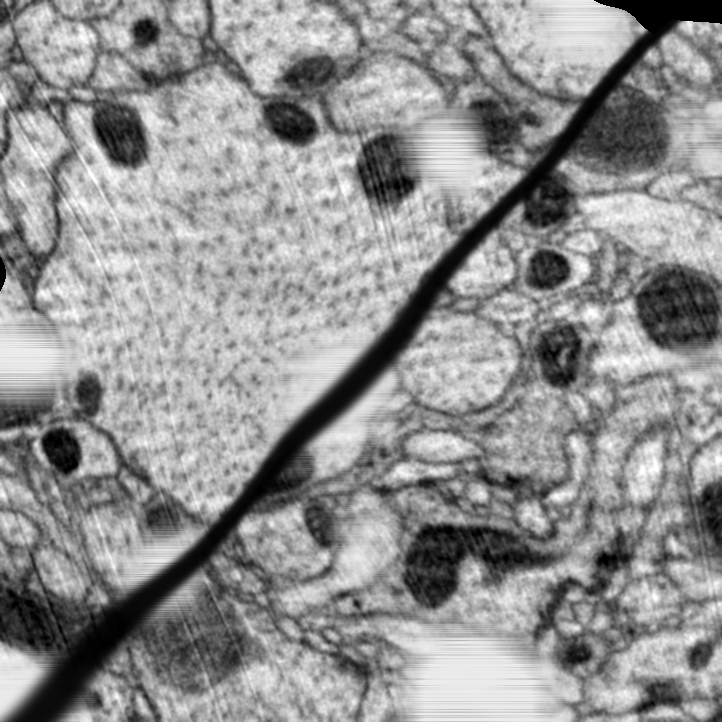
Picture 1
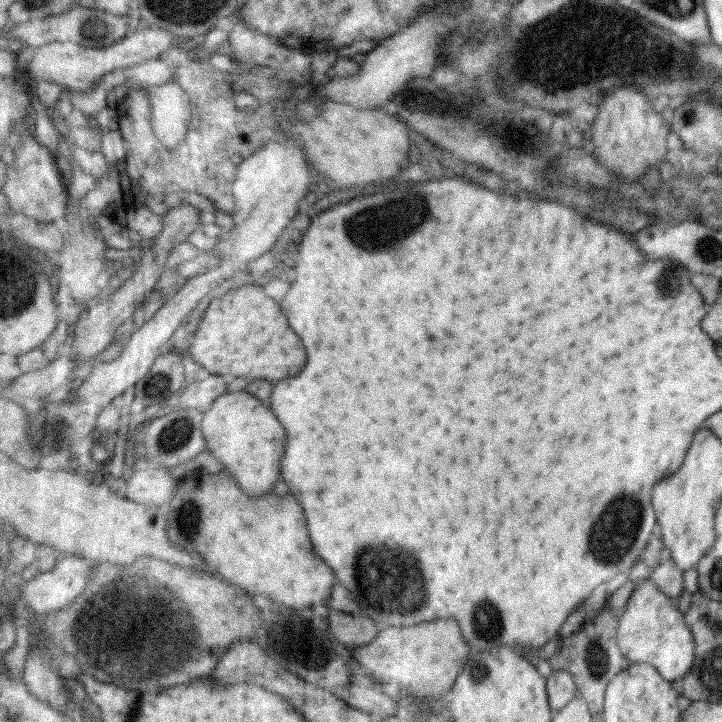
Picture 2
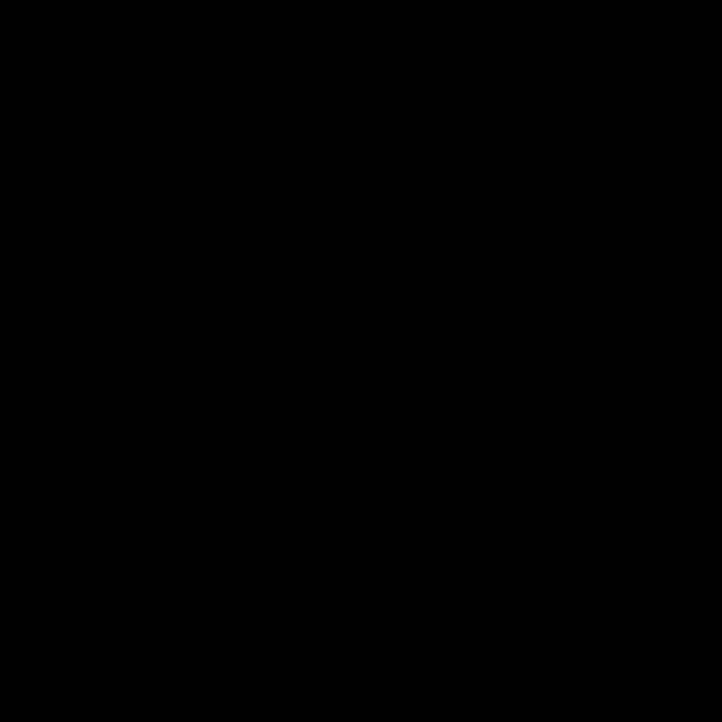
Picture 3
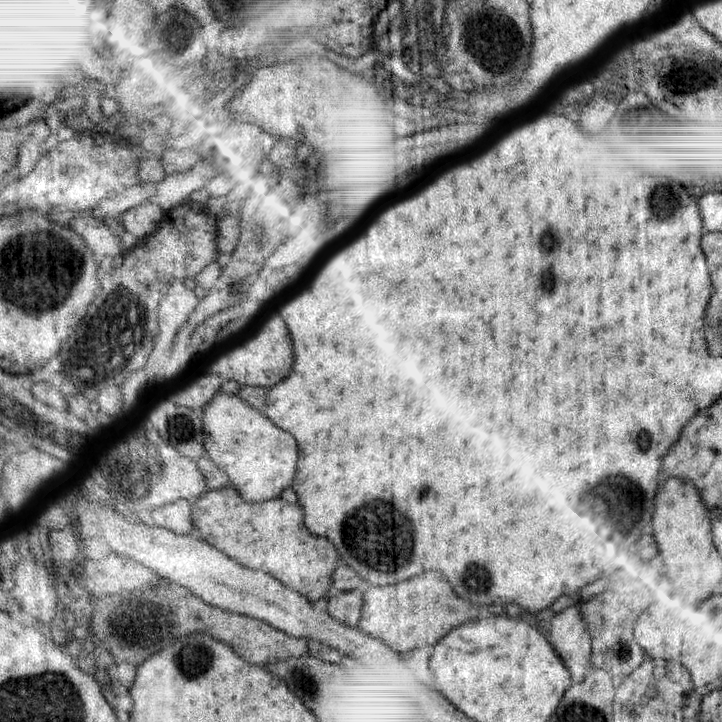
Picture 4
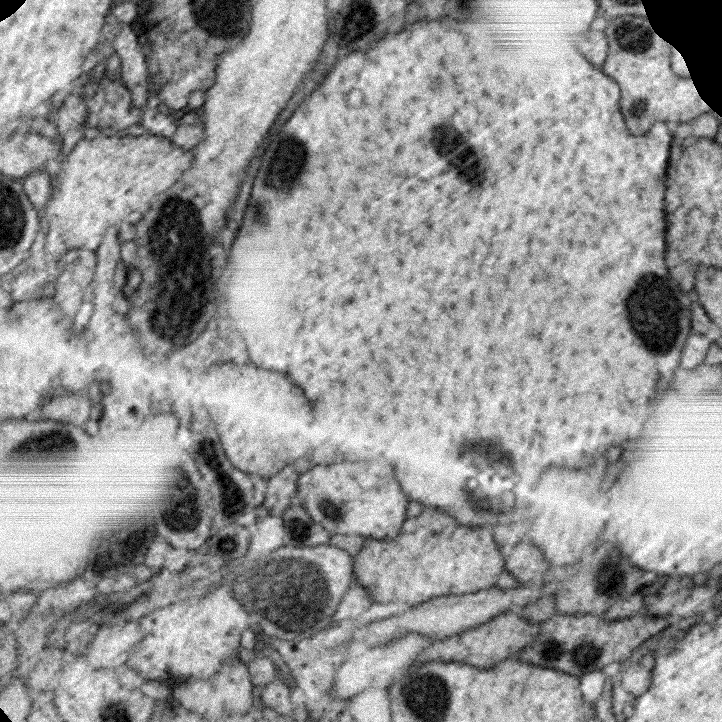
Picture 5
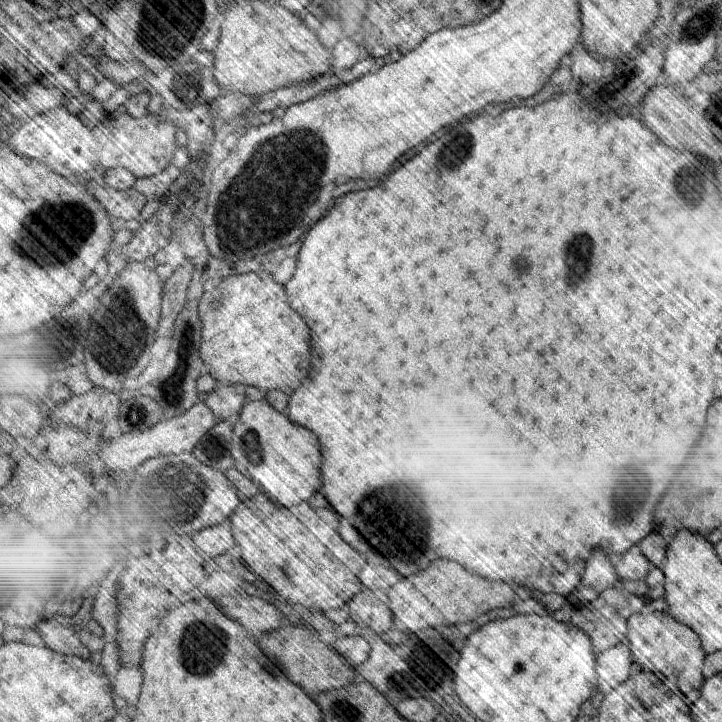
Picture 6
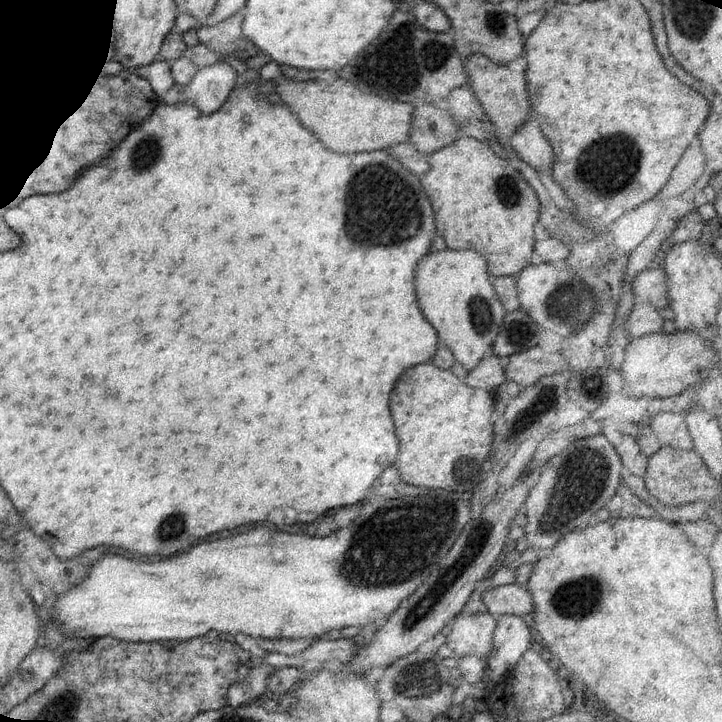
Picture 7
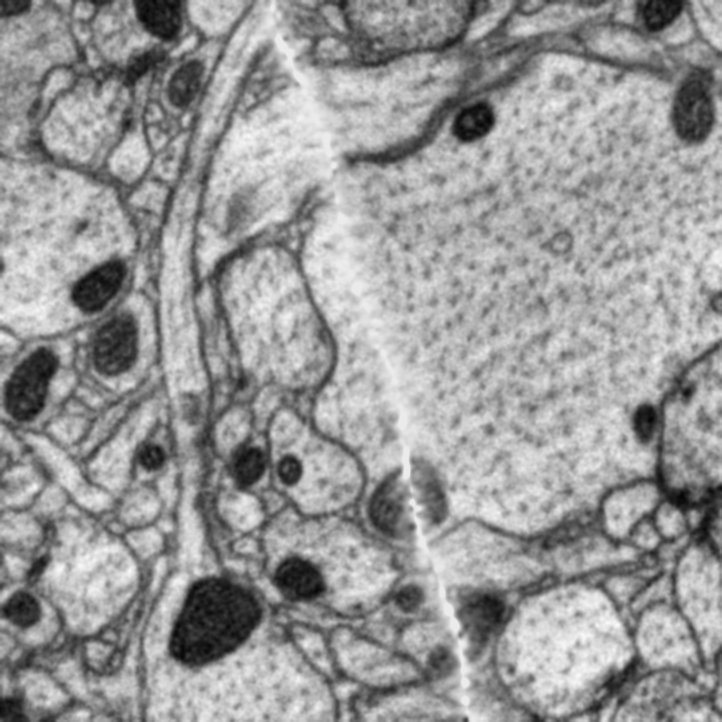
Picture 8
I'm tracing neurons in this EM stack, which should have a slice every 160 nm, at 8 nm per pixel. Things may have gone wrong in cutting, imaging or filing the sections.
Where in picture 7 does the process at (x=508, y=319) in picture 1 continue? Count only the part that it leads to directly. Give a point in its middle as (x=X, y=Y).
(x=488, y=373)

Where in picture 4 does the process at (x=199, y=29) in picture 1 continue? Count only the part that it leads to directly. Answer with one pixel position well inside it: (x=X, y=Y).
(x=569, y=635)

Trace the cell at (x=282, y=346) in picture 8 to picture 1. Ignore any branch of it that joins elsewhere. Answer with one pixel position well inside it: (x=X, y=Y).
(x=452, y=357)

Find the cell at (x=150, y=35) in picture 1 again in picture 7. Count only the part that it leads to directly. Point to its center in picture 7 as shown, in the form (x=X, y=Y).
(x=223, y=37)

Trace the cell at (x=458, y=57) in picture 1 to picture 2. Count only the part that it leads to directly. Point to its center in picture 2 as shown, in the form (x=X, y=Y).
(x=375, y=701)

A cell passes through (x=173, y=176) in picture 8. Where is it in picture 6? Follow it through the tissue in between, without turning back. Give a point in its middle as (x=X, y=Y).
(x=147, y=146)

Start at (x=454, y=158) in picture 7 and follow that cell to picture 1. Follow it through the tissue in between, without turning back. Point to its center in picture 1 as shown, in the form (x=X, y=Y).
(x=486, y=193)

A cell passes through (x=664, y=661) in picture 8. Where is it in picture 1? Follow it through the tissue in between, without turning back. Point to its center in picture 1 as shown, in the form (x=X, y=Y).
(x=58, y=50)

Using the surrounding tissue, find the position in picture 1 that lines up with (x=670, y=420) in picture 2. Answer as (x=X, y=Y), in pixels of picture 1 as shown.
(x=87, y=243)

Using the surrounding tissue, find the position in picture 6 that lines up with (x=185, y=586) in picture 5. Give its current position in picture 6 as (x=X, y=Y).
(x=77, y=418)

